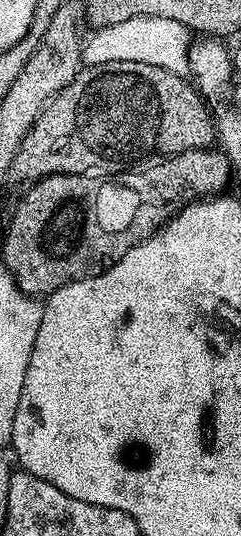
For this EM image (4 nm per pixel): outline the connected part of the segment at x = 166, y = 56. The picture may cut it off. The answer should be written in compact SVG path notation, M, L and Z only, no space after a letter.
M134 17L125 19L125 23L113 23L103 28L96 28L91 38L86 38L82 46L82 64L84 66L101 63L149 63L153 67L165 67L180 75L189 70L187 50L191 48L192 34L181 23L173 19L160 17Z

